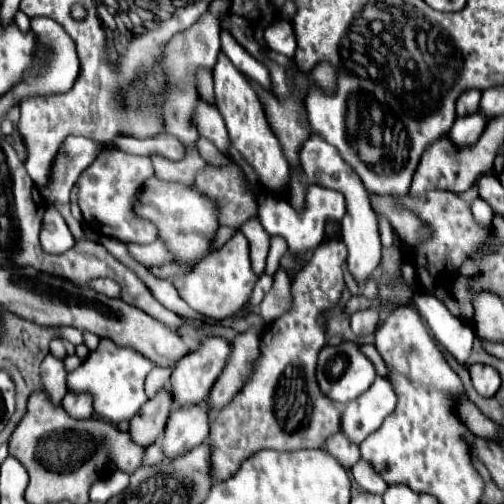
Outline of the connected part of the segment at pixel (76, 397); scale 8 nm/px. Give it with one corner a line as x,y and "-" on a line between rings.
68,391
66,397
62,399
62,407
66,407
66,411
70,415
74,415
74,419
88,419
94,411
92,409
92,395

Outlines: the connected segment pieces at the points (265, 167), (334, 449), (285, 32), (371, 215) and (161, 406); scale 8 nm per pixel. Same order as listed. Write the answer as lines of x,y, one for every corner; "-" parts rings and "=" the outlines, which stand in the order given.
222,53
218,57
218,67
214,67
214,95
216,95
216,107
220,115
224,117
228,135
232,145
246,157
246,161
254,167
258,173
262,185
270,191
284,191
288,187
290,169
282,155
278,139
270,133
268,123
264,119
264,111
260,107
260,101
256,93
252,91
248,79
232,65
232,61
=
342,433
334,435
334,439
330,439
330,443
326,443
326,447
346,469
350,469
358,459
360,459
360,451
358,445
350,443
=
280,19
278,23
272,23
266,31
264,31
264,39
268,43
268,47
276,53
282,53
286,57
294,57
296,51
296,33
294,27
288,19
=
312,133
310,139
304,143
304,147
300,151
300,161
302,161
302,169
308,177
308,183
318,183
326,189
340,191
344,195
346,215
340,221
340,233
342,233
342,241
348,245
348,271
360,283
364,283
370,277
370,273
376,269
376,265
380,263
378,219
370,205
370,195
368,195
366,187
362,185
360,177
354,173
354,169
350,169
348,163
338,155
338,151
316,133
=
160,389
152,399
148,399
148,403
142,405
138,415
132,417
130,421
132,439
142,447
152,445
164,433
172,407
174,407
172,393
168,389

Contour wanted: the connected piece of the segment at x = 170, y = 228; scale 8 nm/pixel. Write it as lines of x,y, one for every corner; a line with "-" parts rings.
150,177
144,183
140,195
134,199
132,211
136,217
154,223
154,227
158,229
158,237
166,243
166,249
174,257
174,263
186,263
188,269
194,269
210,255
210,243
214,241
216,231
220,227
218,203
208,199
196,187

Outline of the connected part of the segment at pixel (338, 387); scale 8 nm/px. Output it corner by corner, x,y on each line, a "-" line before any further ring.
342,341
336,347
326,345
320,351
316,375
318,375
318,385
322,387
322,391
326,395
330,395
330,399
334,399
336,403
344,405
352,399
356,399
358,395
362,395
364,391
368,391
368,387
376,379
376,369
374,369
372,361
362,353
358,341

